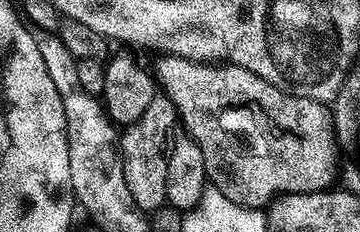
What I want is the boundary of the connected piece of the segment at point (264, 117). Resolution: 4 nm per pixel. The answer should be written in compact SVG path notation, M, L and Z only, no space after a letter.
M167 54L159 59L156 78L161 89L177 108L181 125L187 128L185 131L204 152L207 175L218 181L217 189L223 190L230 200L241 206L266 208L283 194L311 194L335 185L340 143L329 105L285 94L268 84L268 80L248 72L248 68L192 62L179 54Z

